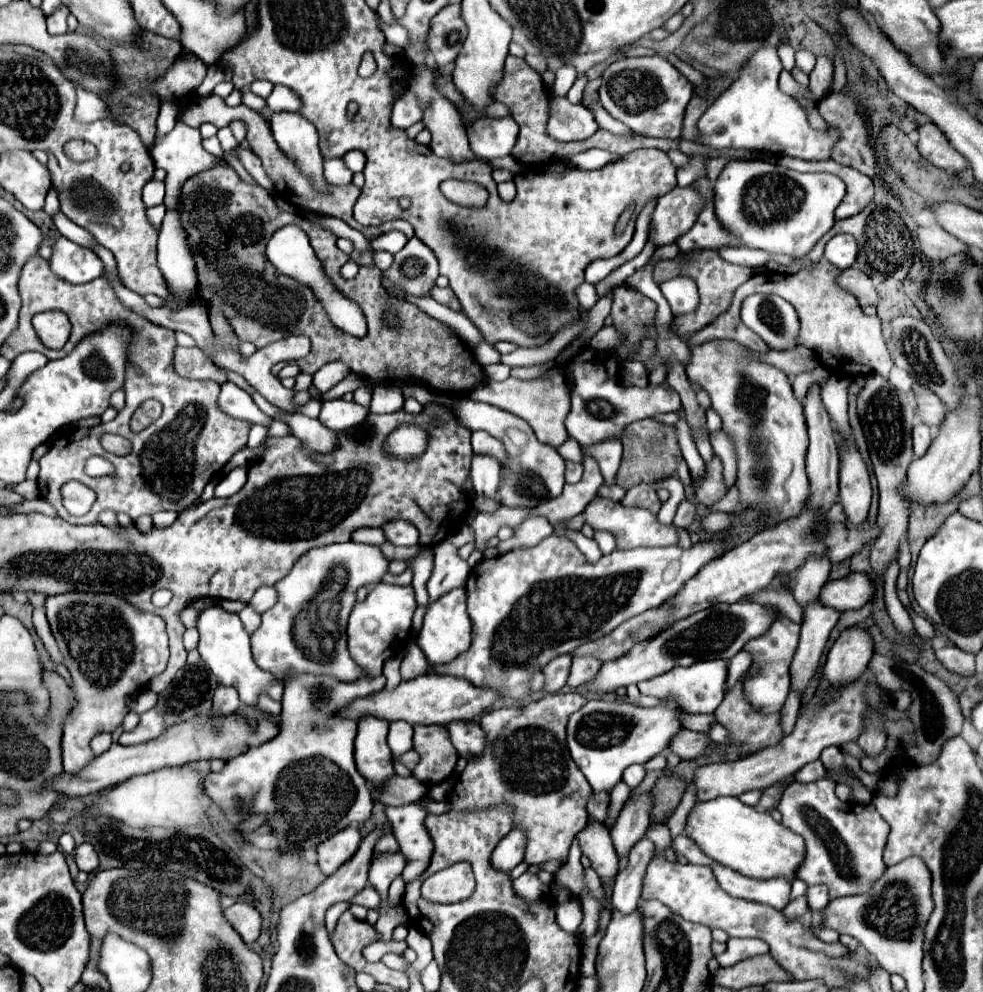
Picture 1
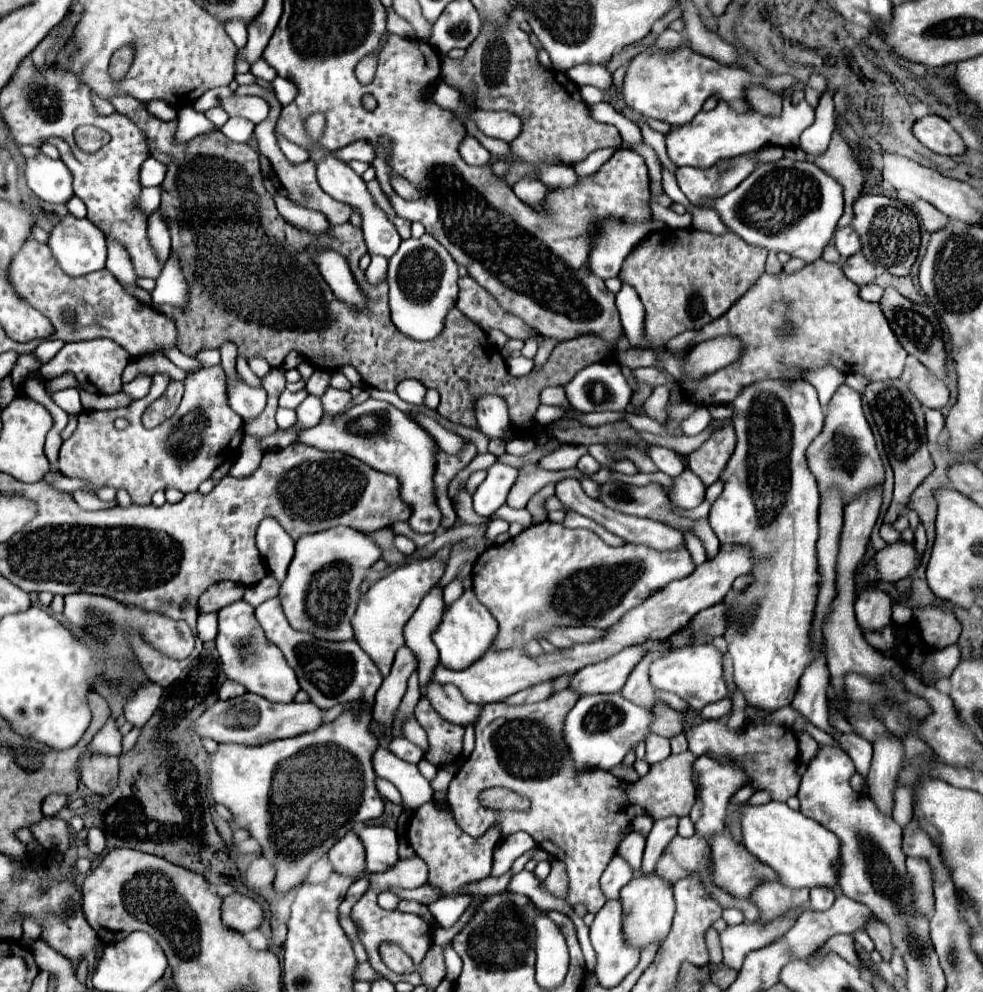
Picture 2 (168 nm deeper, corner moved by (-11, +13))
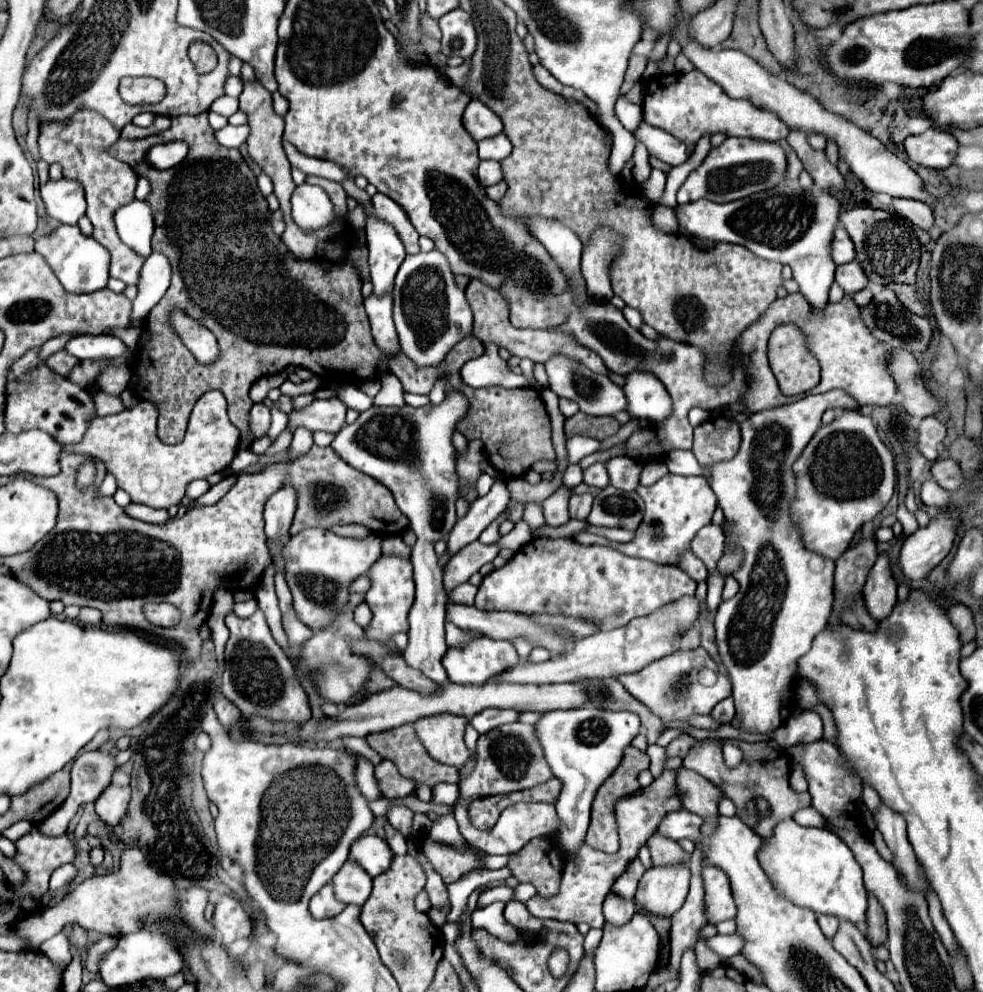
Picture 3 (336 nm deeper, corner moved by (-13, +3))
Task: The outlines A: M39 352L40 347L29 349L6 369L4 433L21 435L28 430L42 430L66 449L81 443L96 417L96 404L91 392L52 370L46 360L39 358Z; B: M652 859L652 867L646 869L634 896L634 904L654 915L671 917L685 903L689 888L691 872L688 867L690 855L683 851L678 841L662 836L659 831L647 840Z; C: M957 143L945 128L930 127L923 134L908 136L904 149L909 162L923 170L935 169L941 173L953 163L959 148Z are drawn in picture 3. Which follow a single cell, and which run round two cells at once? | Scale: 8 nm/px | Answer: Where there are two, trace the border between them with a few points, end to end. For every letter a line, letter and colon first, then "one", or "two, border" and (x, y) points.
A: one
B: two, border (687, 863), (669, 863), (652, 867)
C: one

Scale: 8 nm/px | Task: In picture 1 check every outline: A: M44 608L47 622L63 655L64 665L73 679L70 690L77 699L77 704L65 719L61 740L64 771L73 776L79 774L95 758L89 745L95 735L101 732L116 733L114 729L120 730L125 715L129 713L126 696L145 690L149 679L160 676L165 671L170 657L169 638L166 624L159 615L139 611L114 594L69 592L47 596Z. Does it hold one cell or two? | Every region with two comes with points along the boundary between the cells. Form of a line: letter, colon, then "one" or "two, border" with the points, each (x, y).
A: one

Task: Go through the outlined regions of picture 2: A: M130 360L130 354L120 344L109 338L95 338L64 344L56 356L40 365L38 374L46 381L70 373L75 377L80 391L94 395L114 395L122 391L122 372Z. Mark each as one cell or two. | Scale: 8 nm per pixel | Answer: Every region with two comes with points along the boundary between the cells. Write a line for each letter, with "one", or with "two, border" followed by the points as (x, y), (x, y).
A: one

